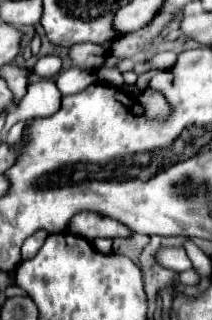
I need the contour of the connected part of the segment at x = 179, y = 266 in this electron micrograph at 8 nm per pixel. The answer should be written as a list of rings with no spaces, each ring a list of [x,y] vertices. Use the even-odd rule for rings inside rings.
[[[159,248],[155,252],[155,260],[167,268],[167,270],[173,270],[173,272],[183,272],[183,270],[191,270],[193,264],[191,260],[187,258],[185,250],[183,248]]]

